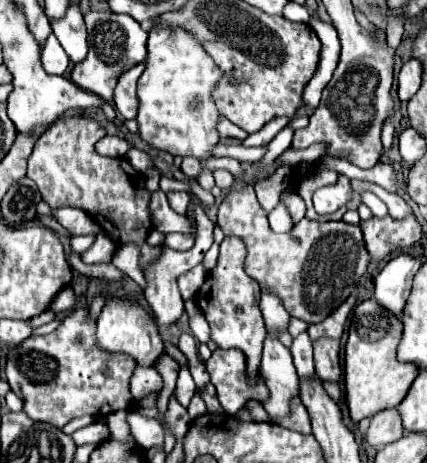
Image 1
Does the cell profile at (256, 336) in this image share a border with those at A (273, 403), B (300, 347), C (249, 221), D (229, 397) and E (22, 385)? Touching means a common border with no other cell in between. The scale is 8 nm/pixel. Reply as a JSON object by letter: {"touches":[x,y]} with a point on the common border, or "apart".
{"A":{"touches":[261,356]},"B":"apart","C":{"touches":[244,259]},"D":{"touches":[245,364]},"E":"apart"}

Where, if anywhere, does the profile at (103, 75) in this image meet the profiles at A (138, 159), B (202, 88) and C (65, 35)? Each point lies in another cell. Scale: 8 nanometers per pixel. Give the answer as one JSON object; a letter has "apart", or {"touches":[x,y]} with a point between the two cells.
{"A":"apart","B":{"touches":[146,46]},"C":{"touches":[86,40]}}

